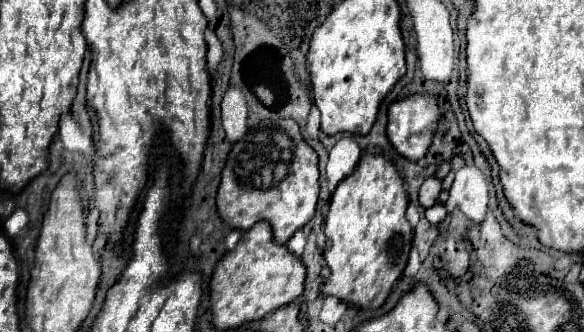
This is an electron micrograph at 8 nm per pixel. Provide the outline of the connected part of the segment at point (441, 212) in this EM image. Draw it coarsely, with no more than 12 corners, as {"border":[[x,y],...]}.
{"border":[[444,203],[426,209],[426,219],[434,225],[444,221],[448,209]]}

